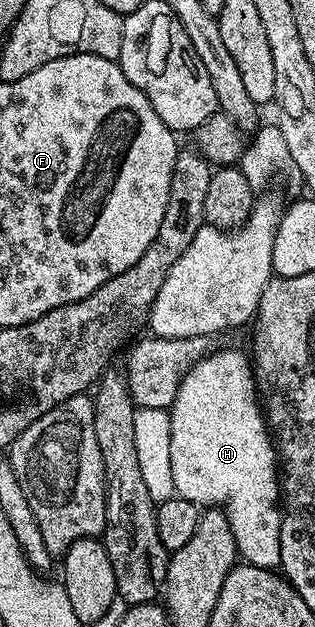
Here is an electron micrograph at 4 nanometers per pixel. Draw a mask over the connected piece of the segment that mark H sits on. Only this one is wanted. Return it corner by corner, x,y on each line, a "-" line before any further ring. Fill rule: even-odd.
222,349
219,353
203,356
202,360
189,369
186,378
180,383
180,391
174,404
168,410
170,414
170,430
172,431
172,481
177,496
199,507
221,507
230,524
236,543
238,544
238,556
245,564
255,565
261,569
277,570
282,564
280,559
280,523
282,522
282,510
280,508
280,462
278,450
272,440
272,434
266,424
266,414
262,408
258,383
252,368
252,361
238,349

